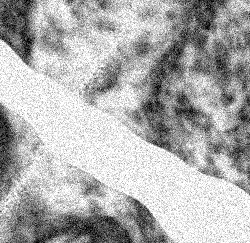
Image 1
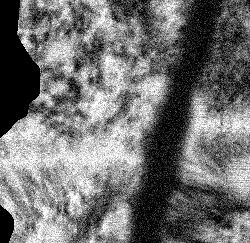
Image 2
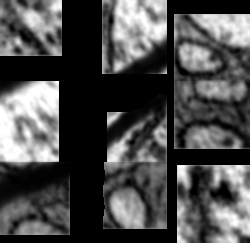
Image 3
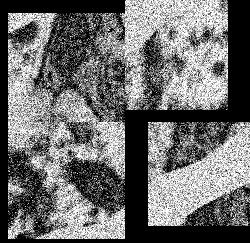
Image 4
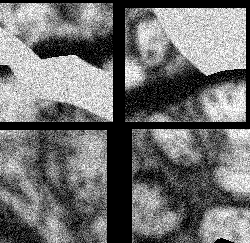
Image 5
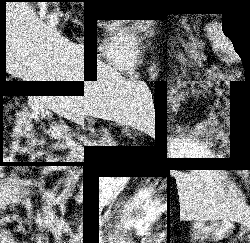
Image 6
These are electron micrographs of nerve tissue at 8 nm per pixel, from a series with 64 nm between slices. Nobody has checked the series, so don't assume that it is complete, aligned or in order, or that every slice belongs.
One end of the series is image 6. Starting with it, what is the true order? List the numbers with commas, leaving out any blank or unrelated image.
6, 2, 1, 3, 4, 5

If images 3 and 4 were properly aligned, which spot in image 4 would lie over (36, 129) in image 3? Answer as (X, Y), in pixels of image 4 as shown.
(206, 42)

